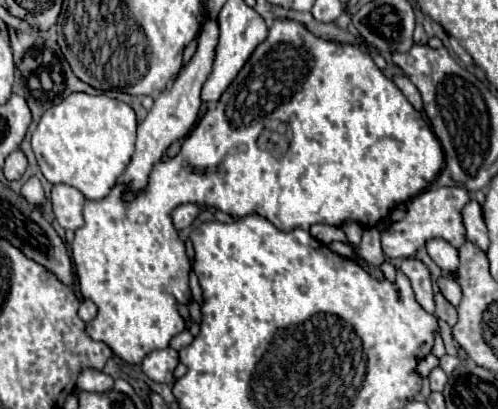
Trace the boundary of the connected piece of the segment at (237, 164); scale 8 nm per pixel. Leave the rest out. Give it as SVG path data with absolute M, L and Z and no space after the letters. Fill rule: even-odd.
M275 18L267 38L255 48L237 78L229 84L221 102L209 104L193 132L185 138L181 152L167 162L155 164L149 186L139 198L123 202L123 186L117 184L103 200L85 202L85 226L75 230L71 258L81 294L99 306L99 314L87 326L87 332L93 340L105 342L125 362L141 364L149 352L167 348L169 340L185 330L177 302L189 304L191 298L187 284L189 260L169 218L177 204L203 204L223 210L233 218L257 212L281 230L307 230L319 222L329 226L357 222L363 228L371 228L383 220L393 206L411 200L431 186L441 166L443 150L429 130L429 124L421 112L409 104L395 82L377 68L371 54L347 42L317 38L301 22ZM257 138L259 146L261 142L271 142L271 150L287 148L287 152L277 160L265 152L265 146L257 146Z

